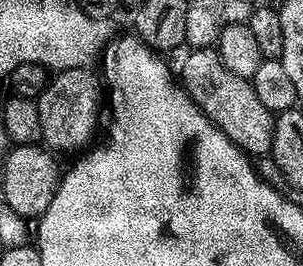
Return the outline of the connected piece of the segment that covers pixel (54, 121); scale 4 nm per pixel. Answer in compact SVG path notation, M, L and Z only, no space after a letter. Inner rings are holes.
M86 67L57 72L38 96L36 102L40 109L41 142L49 150L55 153L81 152L91 146L90 138L98 127L98 83L100 87L99 76L95 72L94 75Z

